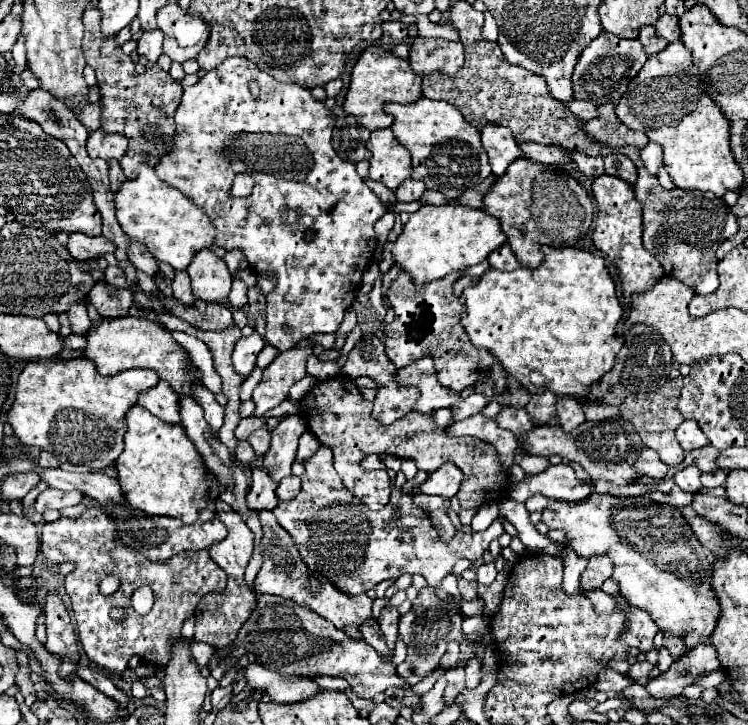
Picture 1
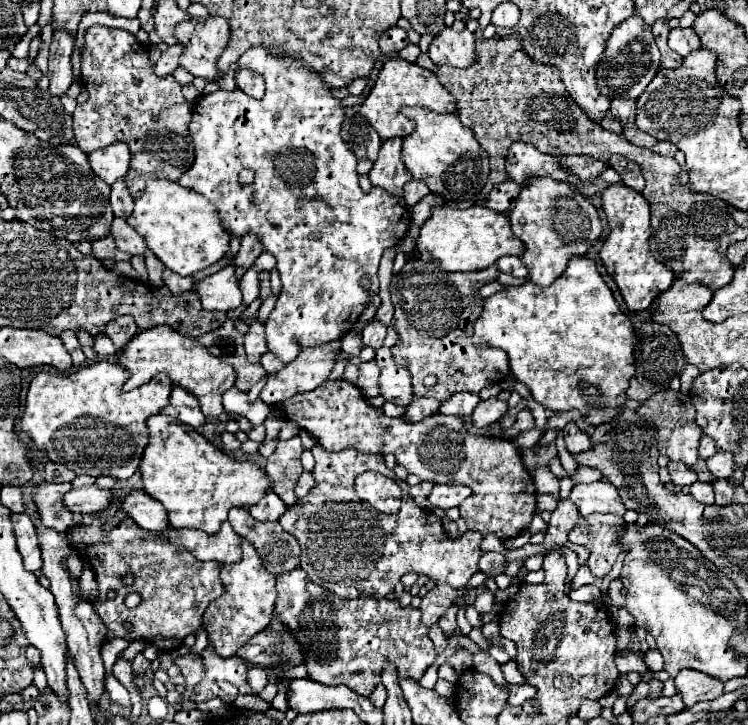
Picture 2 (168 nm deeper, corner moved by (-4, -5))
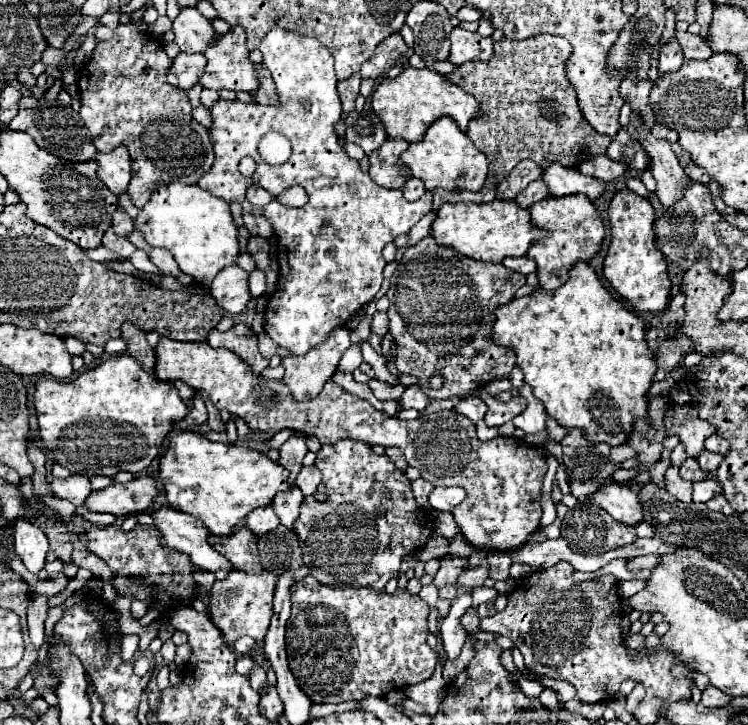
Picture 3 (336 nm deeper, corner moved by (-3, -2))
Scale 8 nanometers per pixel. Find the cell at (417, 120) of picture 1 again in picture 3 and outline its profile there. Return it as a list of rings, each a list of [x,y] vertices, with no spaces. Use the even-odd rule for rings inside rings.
[[[448,115],[436,119],[424,133],[424,139],[418,143],[410,143],[408,149],[400,155],[400,159],[410,167],[412,175],[422,179],[426,189],[448,189],[448,191],[480,191],[488,173],[488,161],[482,151],[474,147],[474,143],[460,131],[458,123]]]

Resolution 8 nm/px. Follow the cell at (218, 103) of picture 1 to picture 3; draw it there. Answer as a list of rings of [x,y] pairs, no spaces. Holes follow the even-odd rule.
[[[274,29],[266,33],[266,37],[258,45],[262,53],[262,65],[270,69],[272,79],[278,91],[276,105],[258,105],[258,103],[242,103],[238,99],[226,101],[218,99],[210,107],[212,127],[208,127],[212,149],[214,149],[214,165],[208,173],[200,177],[196,183],[204,191],[222,197],[226,203],[250,205],[246,201],[246,189],[250,185],[264,187],[274,199],[266,205],[264,215],[274,227],[274,235],[278,239],[278,263],[280,263],[280,279],[276,283],[276,291],[270,297],[264,311],[264,331],[290,355],[304,355],[308,349],[320,345],[330,337],[330,331],[340,325],[348,325],[352,315],[364,309],[382,285],[382,269],[386,265],[382,257],[382,249],[392,243],[398,235],[408,233],[426,213],[432,209],[432,193],[428,191],[418,201],[410,203],[404,199],[402,189],[382,189],[368,175],[360,171],[356,159],[350,159],[344,147],[340,145],[340,137],[334,125],[342,117],[342,105],[336,89],[334,75],[334,59],[328,49],[314,41],[312,37],[302,37],[298,33],[290,33],[286,29]],[[268,131],[278,131],[286,135],[292,143],[292,155],[282,165],[268,165],[260,153],[258,143],[260,137]],[[242,157],[252,157],[256,161],[256,171],[252,177],[244,177],[238,171],[238,163]],[[292,185],[302,185],[308,193],[308,203],[304,207],[288,207],[278,201],[278,197],[290,189]]]

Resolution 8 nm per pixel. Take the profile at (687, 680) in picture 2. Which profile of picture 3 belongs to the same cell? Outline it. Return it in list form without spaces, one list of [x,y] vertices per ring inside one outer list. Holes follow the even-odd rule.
[[[708,685],[704,691],[702,691],[702,699],[700,699],[700,705],[704,707],[726,707],[730,703],[730,695],[722,693],[720,689],[716,689],[714,685]]]

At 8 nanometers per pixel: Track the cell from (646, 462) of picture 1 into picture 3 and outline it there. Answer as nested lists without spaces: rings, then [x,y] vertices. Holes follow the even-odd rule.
[[[686,459],[682,465],[680,465],[680,477],[686,479],[686,481],[702,481],[706,479],[706,473],[698,467],[698,461],[696,459]]]

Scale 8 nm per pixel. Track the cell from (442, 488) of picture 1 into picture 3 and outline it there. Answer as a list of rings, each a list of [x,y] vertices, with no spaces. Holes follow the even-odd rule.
[[[436,487],[430,493],[430,505],[436,511],[452,511],[458,503],[462,503],[466,491],[462,487]]]

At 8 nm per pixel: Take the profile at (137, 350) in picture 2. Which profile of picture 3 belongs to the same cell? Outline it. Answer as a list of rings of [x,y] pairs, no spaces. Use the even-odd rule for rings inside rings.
[[[162,337],[154,347],[154,357],[154,373],[160,381],[180,379],[196,391],[206,391],[218,411],[230,411],[242,417],[250,429],[276,433],[282,427],[290,427],[296,433],[318,437],[320,443],[358,439],[368,445],[402,449],[408,465],[420,469],[422,479],[432,485],[458,485],[466,489],[464,502],[453,509],[452,515],[462,535],[478,549],[516,549],[526,543],[528,535],[540,525],[540,489],[546,473],[546,457],[522,439],[494,437],[490,441],[480,441],[474,423],[454,411],[446,411],[446,417],[436,413],[436,419],[424,415],[414,421],[388,417],[368,401],[346,393],[332,379],[324,383],[318,397],[294,403],[282,381],[260,381],[240,357],[228,349],[212,349],[206,341],[194,343]]]

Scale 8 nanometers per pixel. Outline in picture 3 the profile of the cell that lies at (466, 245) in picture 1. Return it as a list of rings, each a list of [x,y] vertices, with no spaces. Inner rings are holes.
[[[490,201],[490,203],[444,203],[432,223],[430,235],[436,245],[450,247],[476,261],[500,263],[504,257],[524,257],[530,245],[546,237],[546,231],[530,225],[530,213],[514,201]]]

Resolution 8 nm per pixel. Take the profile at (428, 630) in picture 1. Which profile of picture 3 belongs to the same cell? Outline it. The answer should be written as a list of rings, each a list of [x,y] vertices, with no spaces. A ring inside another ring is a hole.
[[[446,555],[446,559],[440,563],[440,569],[434,577],[434,585],[440,589],[444,585],[456,585],[460,571],[466,567],[466,559],[456,555]]]

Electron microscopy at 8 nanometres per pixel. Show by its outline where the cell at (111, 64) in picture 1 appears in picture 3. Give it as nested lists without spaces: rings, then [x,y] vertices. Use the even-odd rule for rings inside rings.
[[[132,19],[130,25],[118,25],[116,29],[108,29],[106,25],[96,25],[94,37],[96,47],[92,59],[80,69],[78,89],[80,89],[80,117],[86,129],[92,135],[92,143],[98,151],[108,153],[118,145],[126,145],[132,159],[132,179],[128,185],[128,193],[136,207],[142,207],[150,199],[150,189],[160,183],[196,183],[202,173],[206,173],[212,165],[214,153],[210,149],[210,137],[206,127],[190,119],[190,99],[182,89],[176,89],[166,81],[166,69],[170,65],[170,57],[164,53],[162,43],[156,41],[150,33],[138,31],[138,23],[142,19]]]

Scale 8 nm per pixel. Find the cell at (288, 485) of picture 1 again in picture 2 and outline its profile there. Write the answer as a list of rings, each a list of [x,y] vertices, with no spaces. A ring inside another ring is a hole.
[[[303,472],[303,474],[299,476],[297,486],[295,486],[295,494],[297,494],[297,498],[301,500],[303,496],[307,496],[307,492],[309,492],[313,486],[315,486],[315,478],[313,478],[313,474],[311,474],[311,472]]]

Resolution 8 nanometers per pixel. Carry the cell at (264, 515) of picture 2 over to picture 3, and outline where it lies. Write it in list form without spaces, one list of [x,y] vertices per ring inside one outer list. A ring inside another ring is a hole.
[[[264,505],[264,507],[260,507],[260,509],[254,509],[254,511],[246,517],[248,529],[254,531],[256,535],[262,535],[262,533],[272,531],[274,527],[278,527],[278,523],[280,523],[280,521],[278,521],[272,505]]]

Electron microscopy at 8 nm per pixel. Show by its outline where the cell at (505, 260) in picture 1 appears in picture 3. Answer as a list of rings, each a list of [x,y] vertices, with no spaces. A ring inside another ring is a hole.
[[[506,257],[506,259],[502,261],[502,265],[508,267],[510,271],[518,271],[518,273],[522,273],[522,275],[528,275],[528,273],[534,273],[534,271],[536,271],[534,261],[530,261],[528,257],[516,257],[516,259]]]

